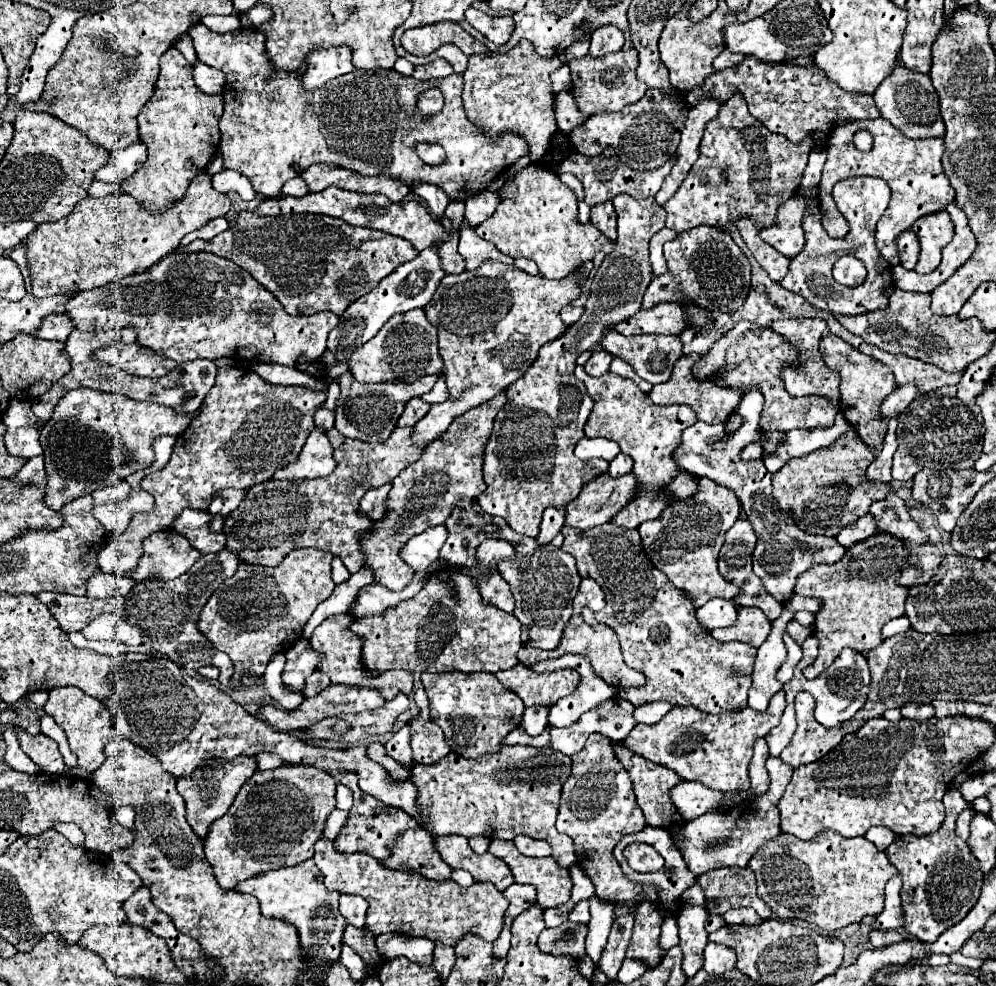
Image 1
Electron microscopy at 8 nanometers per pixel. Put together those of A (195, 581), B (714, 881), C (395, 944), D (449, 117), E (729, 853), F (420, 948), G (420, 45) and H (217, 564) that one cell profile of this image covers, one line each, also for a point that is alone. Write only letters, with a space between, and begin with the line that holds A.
A H
B
C F
D
E
G

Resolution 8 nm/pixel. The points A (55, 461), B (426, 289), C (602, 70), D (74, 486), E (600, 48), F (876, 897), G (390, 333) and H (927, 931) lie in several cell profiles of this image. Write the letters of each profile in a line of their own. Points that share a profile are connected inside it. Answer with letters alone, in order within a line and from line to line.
A D
B
C
E
F
G
H

